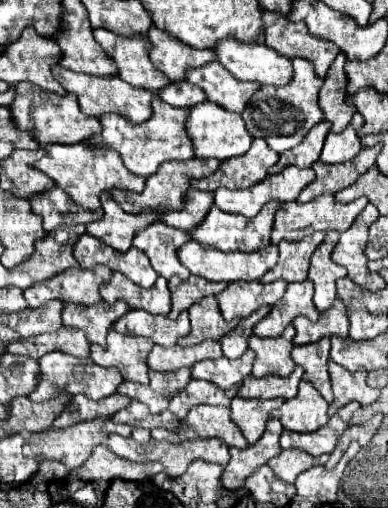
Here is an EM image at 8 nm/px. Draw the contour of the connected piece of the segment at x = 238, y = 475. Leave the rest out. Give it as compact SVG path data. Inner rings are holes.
M270 419L264 435L254 445L248 445L246 449L230 447L230 461L224 467L222 485L230 491L240 489L244 485L246 477L250 477L256 471L256 467L268 463L274 455L278 455L282 451L278 445L280 433L282 433L280 421Z

